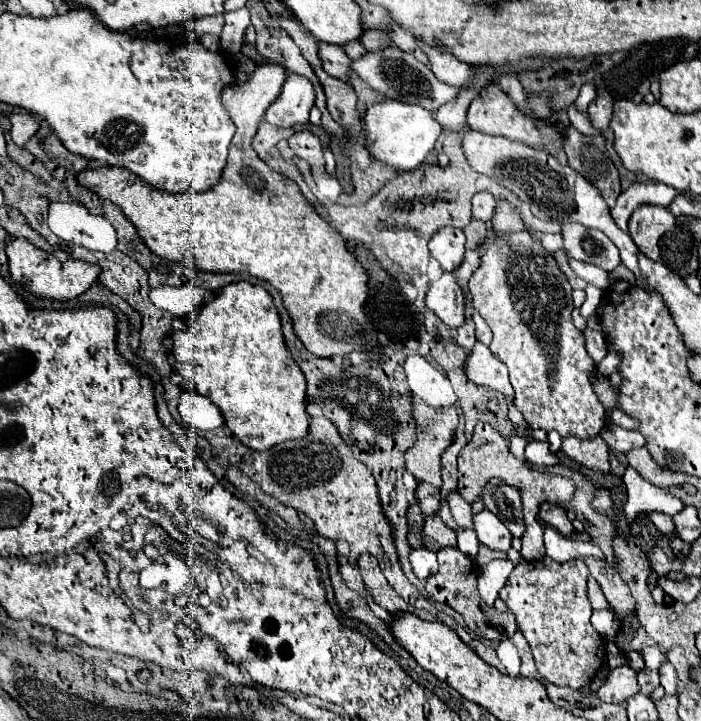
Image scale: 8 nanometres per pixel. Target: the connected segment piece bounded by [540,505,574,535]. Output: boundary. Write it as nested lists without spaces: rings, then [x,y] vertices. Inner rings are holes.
[[[552,505],[552,509],[550,509],[548,513],[544,513],[544,511],[540,509],[540,519],[542,519],[544,523],[556,527],[562,535],[572,535],[572,533],[574,533],[574,525],[572,525],[572,521],[568,521],[564,509],[558,509],[558,507],[554,507],[554,505]]]

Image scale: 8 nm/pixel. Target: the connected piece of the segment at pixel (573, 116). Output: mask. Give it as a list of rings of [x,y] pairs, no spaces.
[[[570,103],[566,111],[570,113],[570,123],[572,123],[580,133],[586,133],[586,135],[602,135],[600,131],[590,129],[590,121],[586,119],[586,115],[584,115],[584,113],[580,113],[580,111],[574,107],[574,103]]]

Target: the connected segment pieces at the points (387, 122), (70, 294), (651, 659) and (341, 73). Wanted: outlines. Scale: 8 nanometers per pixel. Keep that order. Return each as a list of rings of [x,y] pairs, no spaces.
[[[402,101],[372,103],[364,115],[364,123],[368,133],[368,151],[396,171],[418,169],[442,135],[442,127],[430,111]]]
[[[12,239],[6,245],[6,253],[10,259],[10,273],[12,281],[20,283],[24,289],[38,297],[48,297],[48,299],[74,299],[80,293],[84,293],[100,275],[100,265],[94,263],[84,263],[76,259],[66,259],[60,261],[56,255],[50,255],[36,245],[32,245],[26,239]]]
[[[648,647],[648,649],[644,649],[644,651],[642,651],[642,655],[644,655],[644,661],[646,661],[648,669],[660,669],[660,667],[666,663],[666,655],[664,655],[657,647],[655,647],[655,655],[652,653],[652,649],[650,647]]]
[[[320,45],[320,59],[324,63],[326,73],[336,79],[348,81],[348,73],[352,71],[352,59],[338,45]]]

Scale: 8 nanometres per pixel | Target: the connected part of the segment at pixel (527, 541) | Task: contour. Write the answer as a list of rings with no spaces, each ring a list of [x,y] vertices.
[[[478,423],[474,427],[472,439],[458,455],[458,469],[460,469],[460,475],[464,475],[464,501],[468,501],[468,503],[480,501],[482,489],[486,487],[486,483],[490,479],[500,479],[502,483],[512,485],[520,491],[522,511],[524,521],[526,521],[526,532],[522,537],[522,551],[520,553],[526,561],[536,561],[538,557],[544,557],[543,526],[537,519],[538,509],[544,501],[560,505],[560,507],[566,505],[574,497],[574,491],[576,491],[574,481],[568,477],[552,475],[548,471],[538,471],[526,459],[524,461],[516,459],[510,453],[510,443],[506,441],[506,437],[502,437],[498,433],[498,429],[492,427],[490,423]]]

